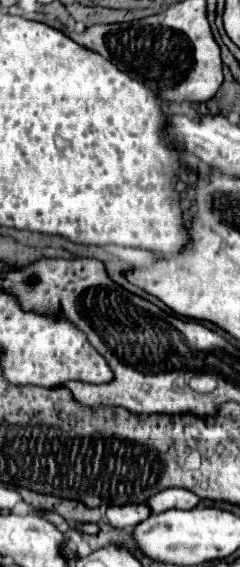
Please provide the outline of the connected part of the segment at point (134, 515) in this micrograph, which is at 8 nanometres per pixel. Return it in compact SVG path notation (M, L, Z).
M124 504L124 506L108 506L106 508L106 522L114 528L134 528L134 524L140 524L150 514L150 508L146 504Z

